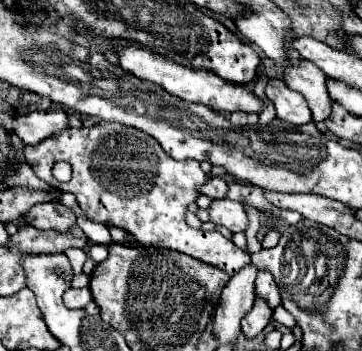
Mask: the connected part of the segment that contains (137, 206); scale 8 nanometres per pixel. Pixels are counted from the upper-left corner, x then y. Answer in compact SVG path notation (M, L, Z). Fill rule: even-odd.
M99 121L91 129L57 131L37 145L27 145L23 155L41 181L49 183L53 189L73 193L91 221L121 227L141 245L163 245L181 251L219 267L231 277L251 261L245 251L221 233L191 229L185 223L187 205L199 197L195 187L203 185L207 175L201 171L199 161L171 159L159 143L143 131L123 127L121 123ZM57 161L67 161L73 167L69 183L59 183L51 175L51 167Z

